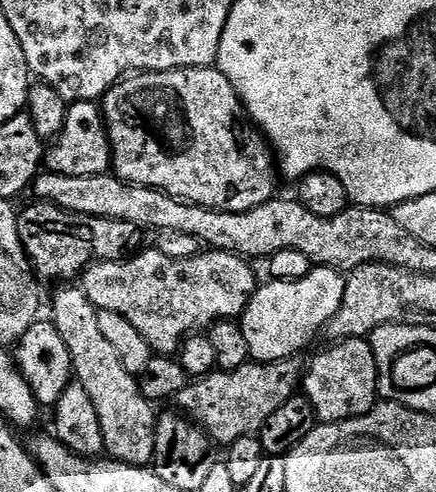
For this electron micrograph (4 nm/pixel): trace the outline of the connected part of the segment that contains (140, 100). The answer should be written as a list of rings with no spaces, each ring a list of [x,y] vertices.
[[[216,66],[130,73],[109,89],[99,106],[113,150],[112,170],[125,183],[154,187],[176,199],[231,213],[255,209],[278,194],[279,167],[274,152],[253,120],[247,117],[232,79]]]

